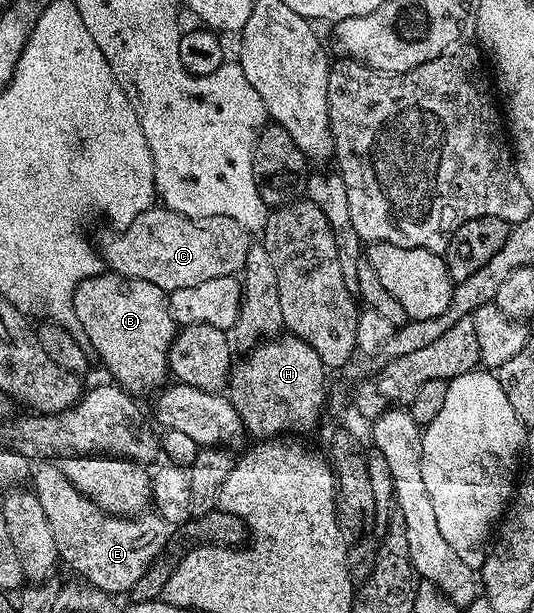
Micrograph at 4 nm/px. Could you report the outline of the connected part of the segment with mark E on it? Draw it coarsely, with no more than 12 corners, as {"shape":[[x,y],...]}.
{"shape":[[61,467],[32,490],[58,559],[101,592],[129,593],[170,541],[147,510],[112,516]]}

